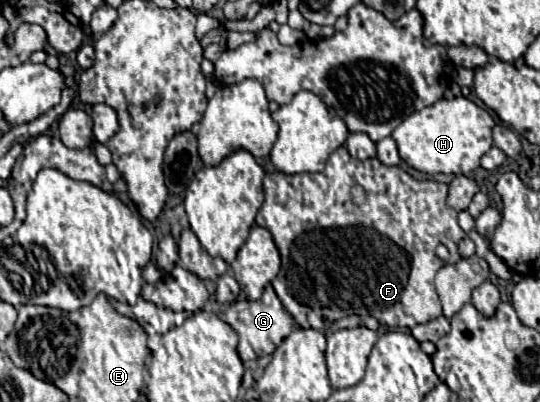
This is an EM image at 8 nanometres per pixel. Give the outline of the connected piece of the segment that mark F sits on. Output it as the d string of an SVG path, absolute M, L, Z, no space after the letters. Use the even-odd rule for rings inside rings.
M340 146L326 162L324 172L318 174L284 174L272 172L264 176L266 200L256 214L256 224L272 232L272 238L282 256L280 274L272 280L272 286L282 300L284 308L294 316L300 326L310 324L314 330L324 330L334 320L350 314L362 314L362 308L370 312L378 322L386 322L394 328L412 328L416 324L430 322L444 314L452 318L460 308L470 302L470 294L476 286L488 280L488 262L480 256L462 258L458 244L448 234L464 234L456 222L456 212L466 210L472 196L478 192L478 184L470 176L454 176L450 190L446 184L434 180L414 180L400 166L386 166L378 158L356 160L346 146ZM360 184L366 190L366 202L362 206L352 204L350 188ZM444 244L450 250L450 260L442 266L436 256L436 246Z

